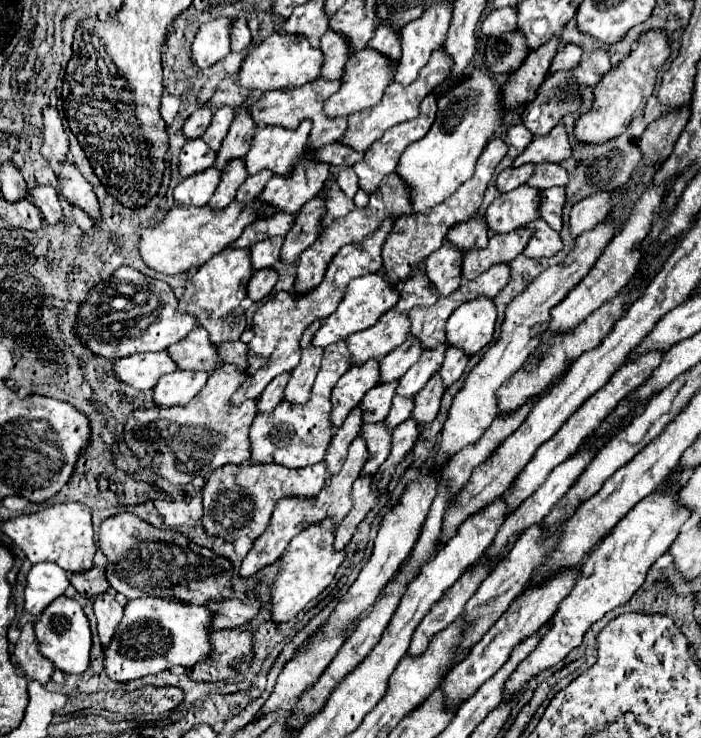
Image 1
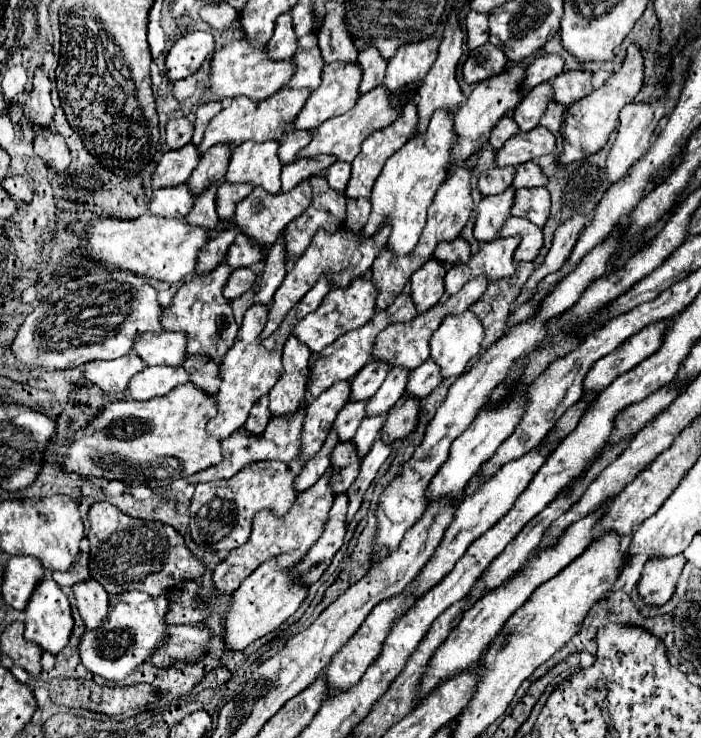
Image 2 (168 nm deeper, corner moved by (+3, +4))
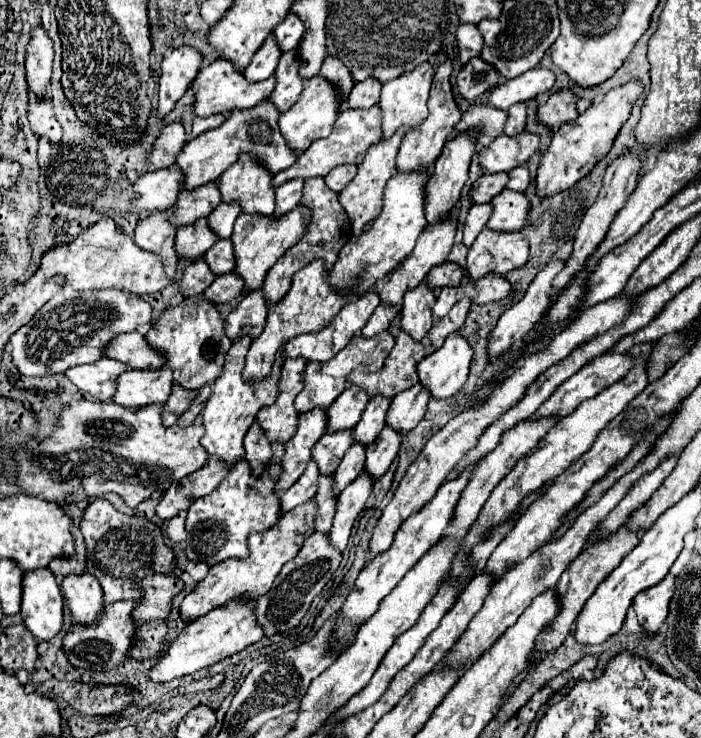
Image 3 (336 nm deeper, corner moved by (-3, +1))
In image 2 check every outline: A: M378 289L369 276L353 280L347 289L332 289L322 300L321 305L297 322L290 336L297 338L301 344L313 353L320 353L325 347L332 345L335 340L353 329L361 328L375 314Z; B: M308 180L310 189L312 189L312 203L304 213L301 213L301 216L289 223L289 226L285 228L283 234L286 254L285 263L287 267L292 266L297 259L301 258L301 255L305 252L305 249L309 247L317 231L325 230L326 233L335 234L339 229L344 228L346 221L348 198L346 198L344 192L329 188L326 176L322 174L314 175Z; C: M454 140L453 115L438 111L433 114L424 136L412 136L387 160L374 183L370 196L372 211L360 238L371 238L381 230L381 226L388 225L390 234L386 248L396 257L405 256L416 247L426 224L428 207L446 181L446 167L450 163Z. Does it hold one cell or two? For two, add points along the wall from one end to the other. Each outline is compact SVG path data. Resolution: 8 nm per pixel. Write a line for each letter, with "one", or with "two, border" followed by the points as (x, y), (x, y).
A: one
B: one
C: one

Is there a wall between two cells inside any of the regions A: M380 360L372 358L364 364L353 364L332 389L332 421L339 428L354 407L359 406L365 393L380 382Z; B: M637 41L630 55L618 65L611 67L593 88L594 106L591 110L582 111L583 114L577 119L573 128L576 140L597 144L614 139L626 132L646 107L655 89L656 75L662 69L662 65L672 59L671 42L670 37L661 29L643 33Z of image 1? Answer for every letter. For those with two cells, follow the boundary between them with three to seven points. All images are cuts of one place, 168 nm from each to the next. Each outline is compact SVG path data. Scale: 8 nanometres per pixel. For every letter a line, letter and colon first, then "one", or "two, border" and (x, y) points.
A: one
B: one

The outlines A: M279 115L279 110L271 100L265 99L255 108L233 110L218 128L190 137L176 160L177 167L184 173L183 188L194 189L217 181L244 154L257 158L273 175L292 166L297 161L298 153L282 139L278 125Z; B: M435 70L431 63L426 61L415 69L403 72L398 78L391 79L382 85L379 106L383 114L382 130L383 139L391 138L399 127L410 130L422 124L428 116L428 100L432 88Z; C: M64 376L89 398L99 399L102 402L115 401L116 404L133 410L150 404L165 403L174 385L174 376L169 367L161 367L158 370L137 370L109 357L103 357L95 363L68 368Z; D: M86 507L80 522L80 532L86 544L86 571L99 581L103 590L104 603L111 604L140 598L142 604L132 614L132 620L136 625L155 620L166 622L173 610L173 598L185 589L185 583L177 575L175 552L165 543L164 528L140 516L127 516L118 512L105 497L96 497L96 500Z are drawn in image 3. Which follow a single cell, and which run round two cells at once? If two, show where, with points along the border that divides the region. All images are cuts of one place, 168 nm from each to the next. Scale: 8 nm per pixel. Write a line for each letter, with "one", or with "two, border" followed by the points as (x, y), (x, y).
A: one
B: one
C: two, border (131, 369), (124, 371), (115, 379), (115, 392), (111, 397), (112, 400)
D: two, border (176, 574), (153, 573), (148, 575), (140, 583), (143, 592), (141, 597)

